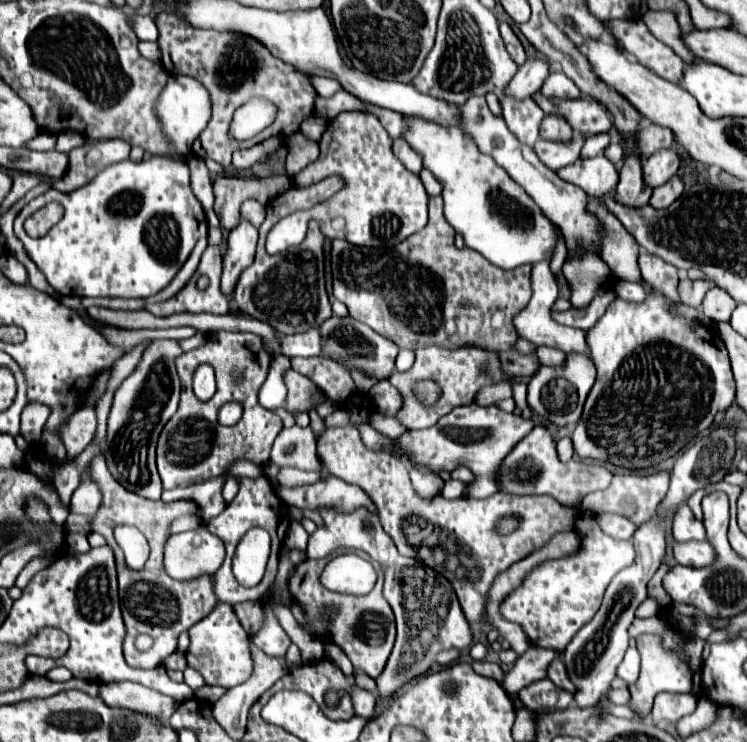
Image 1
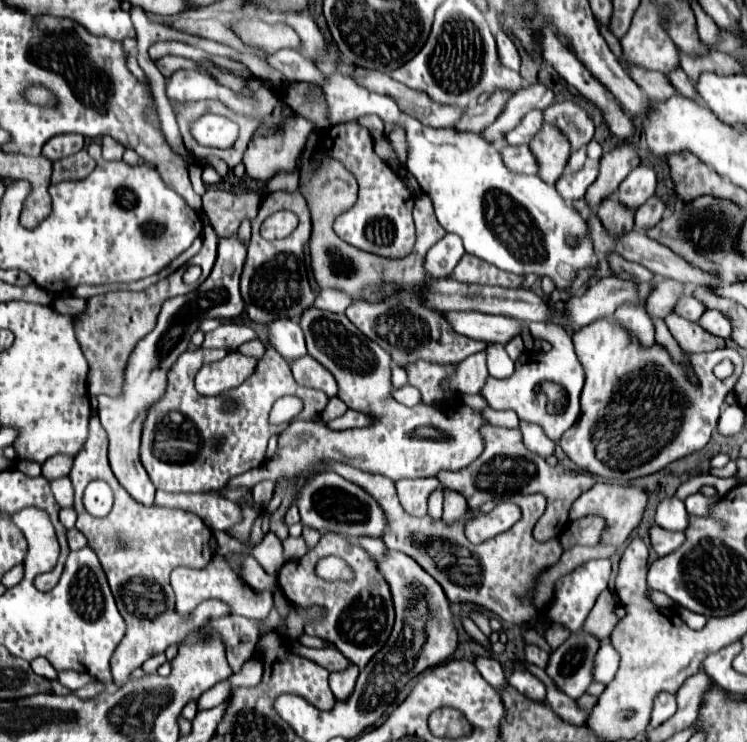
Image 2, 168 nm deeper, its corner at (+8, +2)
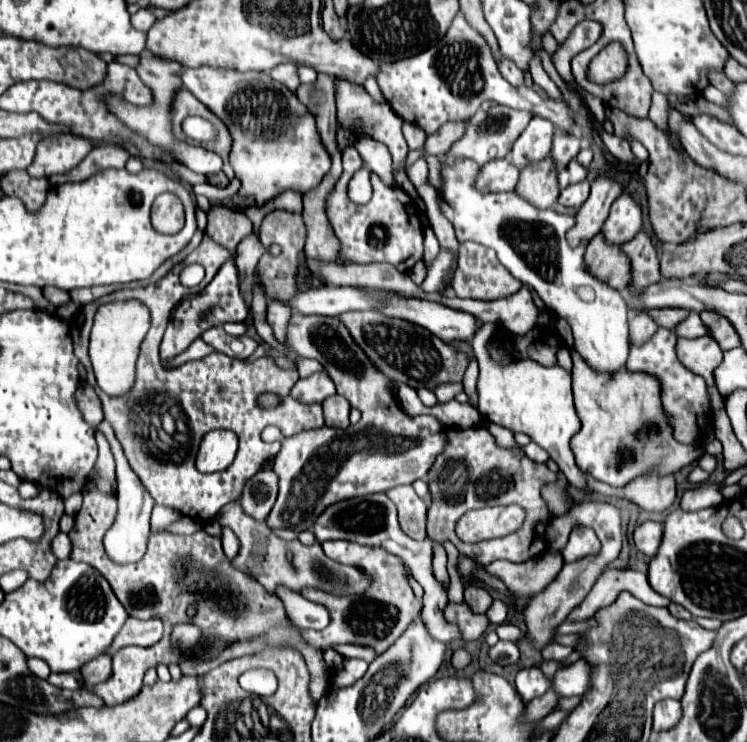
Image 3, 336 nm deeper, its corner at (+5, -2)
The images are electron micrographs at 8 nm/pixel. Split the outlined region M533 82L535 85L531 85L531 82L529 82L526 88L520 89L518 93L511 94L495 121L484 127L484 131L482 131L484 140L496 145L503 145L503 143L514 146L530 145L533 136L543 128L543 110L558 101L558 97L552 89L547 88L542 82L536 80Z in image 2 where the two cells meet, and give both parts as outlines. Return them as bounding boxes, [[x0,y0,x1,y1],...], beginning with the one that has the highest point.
[[482,80,558,145],[505,110,544,145]]

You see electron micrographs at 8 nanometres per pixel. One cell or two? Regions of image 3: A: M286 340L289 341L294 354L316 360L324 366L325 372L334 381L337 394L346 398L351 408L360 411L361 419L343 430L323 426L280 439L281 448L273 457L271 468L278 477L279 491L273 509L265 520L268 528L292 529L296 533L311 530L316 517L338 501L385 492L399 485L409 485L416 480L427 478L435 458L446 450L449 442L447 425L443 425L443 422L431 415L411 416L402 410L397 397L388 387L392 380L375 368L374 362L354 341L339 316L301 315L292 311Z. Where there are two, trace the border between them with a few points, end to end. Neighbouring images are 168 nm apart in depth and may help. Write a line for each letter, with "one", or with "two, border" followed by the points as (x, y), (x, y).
A: one

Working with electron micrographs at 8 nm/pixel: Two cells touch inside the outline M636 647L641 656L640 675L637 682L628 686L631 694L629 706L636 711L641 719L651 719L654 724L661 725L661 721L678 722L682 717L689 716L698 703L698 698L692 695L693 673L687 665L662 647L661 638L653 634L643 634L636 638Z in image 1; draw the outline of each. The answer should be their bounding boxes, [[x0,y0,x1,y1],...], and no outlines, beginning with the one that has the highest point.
[[628,634,694,719],[651,693,698,725]]

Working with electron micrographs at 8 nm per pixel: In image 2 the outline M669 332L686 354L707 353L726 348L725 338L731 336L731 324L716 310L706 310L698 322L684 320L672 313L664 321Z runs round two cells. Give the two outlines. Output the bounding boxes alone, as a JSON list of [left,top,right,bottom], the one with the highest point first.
[[698,311,731,339],[664,313,726,355]]

